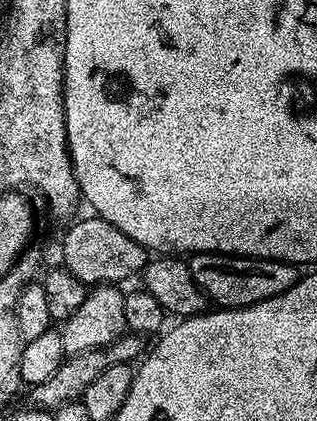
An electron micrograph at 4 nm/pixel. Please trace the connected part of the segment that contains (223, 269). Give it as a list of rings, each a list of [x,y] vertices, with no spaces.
[[[193,254],[190,255],[189,265],[195,283],[202,288],[208,299],[219,308],[252,306],[261,300],[269,300],[273,296],[293,288],[293,284],[298,282],[301,277],[300,271],[295,271],[298,269],[292,263],[278,262],[268,258],[237,258],[234,254]]]

